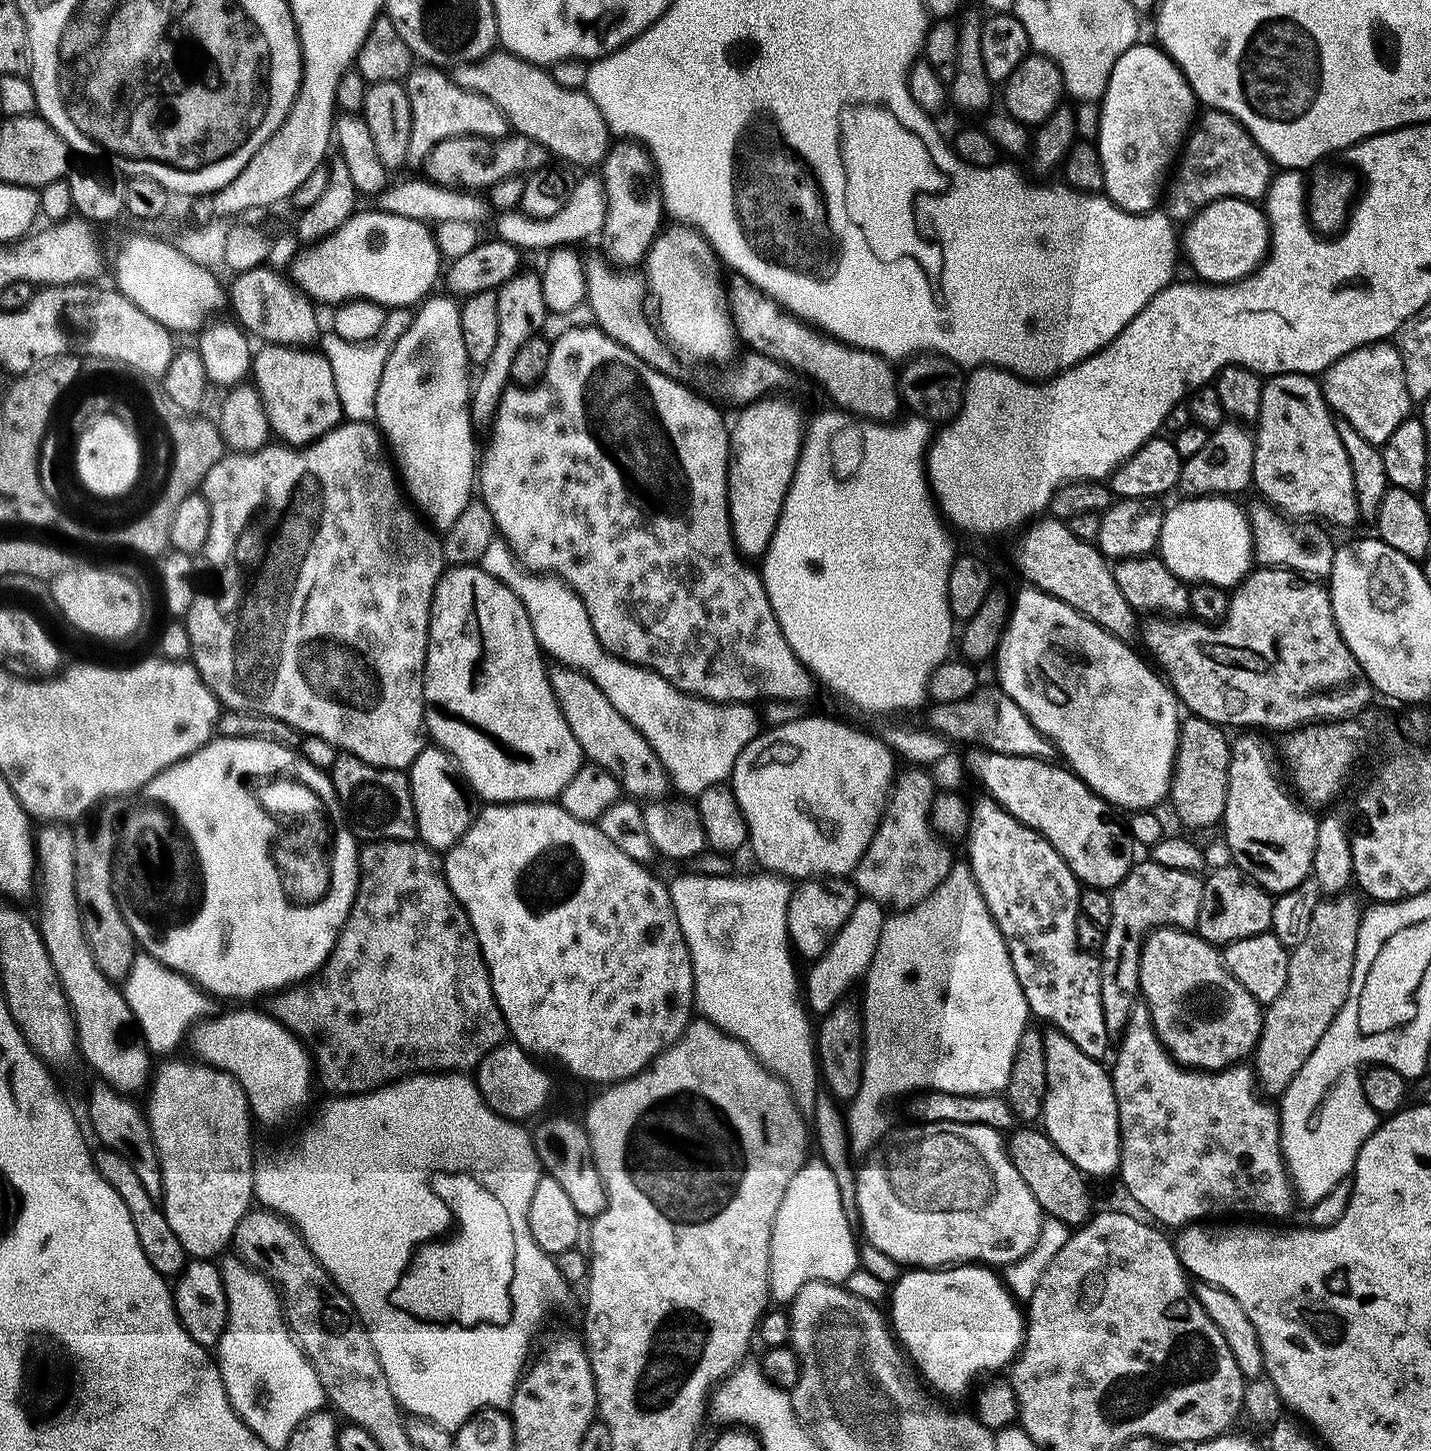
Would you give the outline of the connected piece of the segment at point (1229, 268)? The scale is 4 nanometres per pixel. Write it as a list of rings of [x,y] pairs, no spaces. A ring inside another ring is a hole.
[[[1227,196],[1221,200],[1215,200],[1196,213],[1187,221],[1185,232],[1182,232],[1182,252],[1188,255],[1188,264],[1197,272],[1201,281],[1210,284],[1230,284],[1252,275],[1264,262],[1268,254],[1268,217],[1251,200],[1239,200],[1233,196]]]

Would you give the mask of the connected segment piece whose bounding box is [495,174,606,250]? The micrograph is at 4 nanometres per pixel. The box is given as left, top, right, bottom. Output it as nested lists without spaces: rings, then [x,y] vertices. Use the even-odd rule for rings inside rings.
[[[599,175],[584,176],[575,181],[570,190],[570,198],[566,198],[566,206],[558,210],[558,214],[550,214],[550,218],[533,220],[522,210],[502,212],[495,217],[496,232],[499,239],[507,244],[513,244],[515,248],[527,250],[527,248],[544,248],[551,250],[565,246],[579,245],[579,240],[588,240],[599,237],[604,231],[606,222],[606,198],[604,197],[604,181]]]

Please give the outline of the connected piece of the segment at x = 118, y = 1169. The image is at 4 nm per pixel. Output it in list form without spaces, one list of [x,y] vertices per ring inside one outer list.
[[[103,1146],[97,1149],[94,1152],[94,1159],[98,1174],[102,1174],[102,1178],[110,1182],[110,1186],[114,1186],[114,1194],[118,1194],[122,1202],[126,1202],[126,1210],[130,1210],[130,1222],[134,1222],[134,1234],[138,1234],[142,1254],[146,1254],[150,1266],[154,1266],[159,1276],[165,1278],[179,1276],[184,1271],[186,1253],[182,1242],[174,1238],[174,1230],[170,1230],[170,1222],[166,1222],[161,1205],[152,1200],[150,1194],[146,1194],[146,1186],[142,1186],[138,1174],[134,1174],[134,1166],[130,1166],[130,1162],[121,1152]]]

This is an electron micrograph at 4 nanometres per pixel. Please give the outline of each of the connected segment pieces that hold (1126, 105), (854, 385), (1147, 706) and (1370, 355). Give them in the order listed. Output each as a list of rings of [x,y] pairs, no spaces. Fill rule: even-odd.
[[[1137,42],[1134,46],[1130,46],[1130,50],[1126,50],[1126,54],[1122,54],[1122,58],[1118,58],[1118,62],[1114,62],[1114,70],[1110,70],[1108,88],[1098,104],[1098,107],[1100,107],[1100,140],[1098,139],[1098,147],[1100,157],[1102,158],[1102,174],[1104,175],[1103,195],[1107,196],[1112,203],[1118,205],[1124,212],[1134,212],[1137,214],[1153,211],[1159,205],[1156,204],[1159,200],[1161,203],[1162,193],[1166,188],[1166,177],[1169,175],[1170,169],[1173,167],[1174,161],[1177,159],[1190,129],[1193,127],[1194,117],[1197,115],[1196,108],[1198,109],[1196,95],[1192,92],[1188,79],[1181,74],[1180,67],[1172,61],[1171,56],[1163,48],[1155,43],[1152,43],[1153,45],[1144,43]]]
[[[733,275],[731,279],[726,284],[726,295],[732,326],[737,337],[743,343],[745,340],[751,351],[776,360],[793,373],[805,372],[813,376],[836,400],[837,409],[877,422],[888,422],[895,417],[892,415],[902,408],[902,397],[898,391],[897,373],[889,361],[875,352],[842,344],[805,324],[776,300],[771,300],[762,290],[758,290],[758,286],[754,286],[744,276]]]
[[[1024,586],[1016,597],[1011,597],[1008,622],[996,646],[995,683],[1018,702],[1026,718],[1056,745],[1061,757],[1064,755],[1063,763],[1096,795],[1117,809],[1152,810],[1157,807],[1155,804],[1163,800],[1165,803],[1172,791],[1172,774],[1180,748],[1182,708],[1176,693],[1132,646],[1041,588]]]
[[[1377,342],[1367,344],[1342,358],[1338,358],[1322,374],[1322,387],[1324,389],[1324,400],[1328,407],[1339,419],[1350,422],[1366,442],[1382,446],[1398,430],[1403,420],[1409,419],[1408,407],[1413,407],[1414,401],[1406,390],[1406,374],[1402,370],[1402,358],[1398,354],[1395,343]]]

